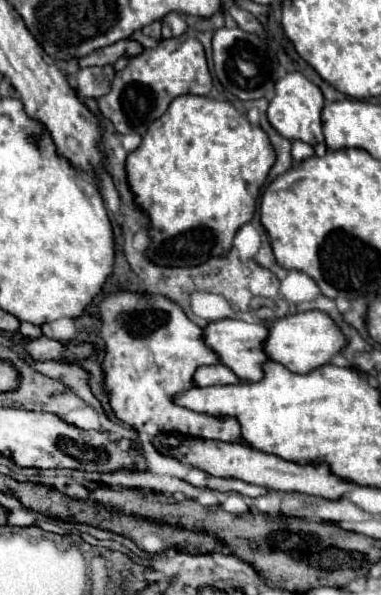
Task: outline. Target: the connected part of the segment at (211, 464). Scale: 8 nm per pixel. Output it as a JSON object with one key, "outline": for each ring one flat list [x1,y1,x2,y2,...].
{"outline":[[160,433,152,439,154,447,160,445,168,445,172,447,170,455,182,463,188,463,192,467,198,467,210,475,216,477,236,477,242,479,246,483,254,483,254,485,262,485,274,491,296,491,296,493,306,493,306,495,314,495,314,497,322,497,326,501,338,501,342,499,344,493,360,487,352,481,346,481,338,475,332,473,328,463,316,463,316,465,298,465,294,461,286,461,282,457,270,455,270,453,262,453,256,451,248,445,240,445,240,443,222,443,222,441,206,441,206,439,174,439,168,437,166,433]]}

